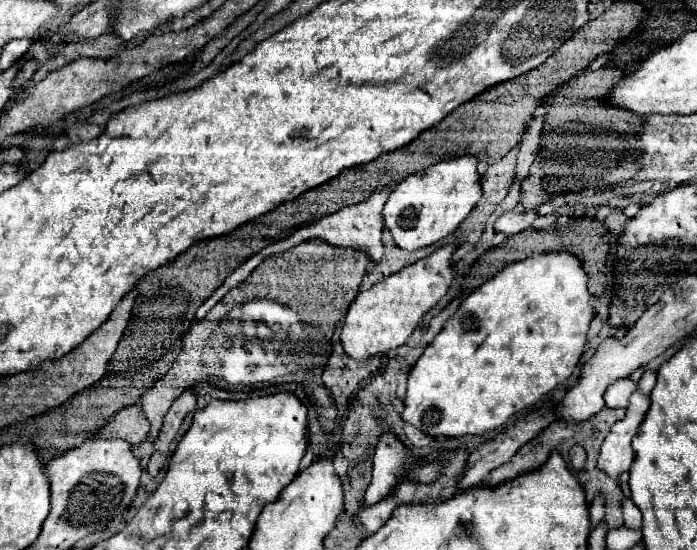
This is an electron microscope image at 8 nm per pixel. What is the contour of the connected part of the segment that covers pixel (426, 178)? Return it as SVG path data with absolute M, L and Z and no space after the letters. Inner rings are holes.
M455 156L401 180L383 210L385 226L391 230L395 244L403 250L417 250L449 236L481 198L481 174L477 172L477 164L479 160L475 156Z

